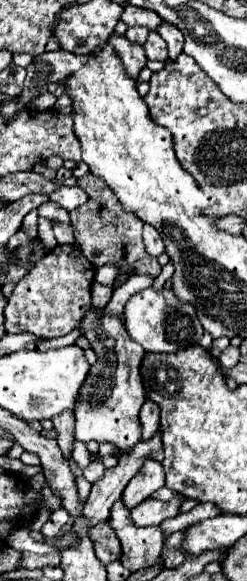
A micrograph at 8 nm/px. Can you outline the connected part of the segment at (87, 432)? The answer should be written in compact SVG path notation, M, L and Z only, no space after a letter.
M90 308L88 316L80 322L84 336L90 340L92 350L98 354L98 362L88 374L88 382L80 390L80 404L76 406L76 440L80 442L112 442L120 450L132 448L140 436L138 412L144 402L144 384L140 364L144 360L144 348L134 342L118 316L100 316L98 308Z

